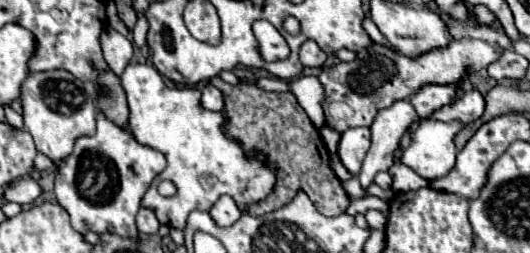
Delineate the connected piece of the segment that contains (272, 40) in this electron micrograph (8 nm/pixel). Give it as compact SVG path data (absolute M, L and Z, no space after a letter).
M255 21L253 23L253 35L259 41L259 49L261 55L265 57L265 61L281 61L289 57L289 45L283 39L283 35L269 25L269 21Z

